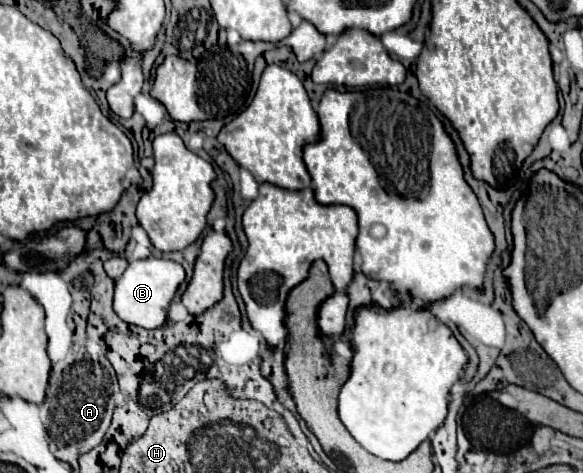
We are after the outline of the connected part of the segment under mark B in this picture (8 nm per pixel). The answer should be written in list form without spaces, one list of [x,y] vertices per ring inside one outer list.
[[[148,256],[144,260],[134,260],[116,280],[114,286],[114,312],[128,324],[142,328],[158,328],[166,322],[168,306],[176,288],[184,282],[184,268],[168,258]]]

